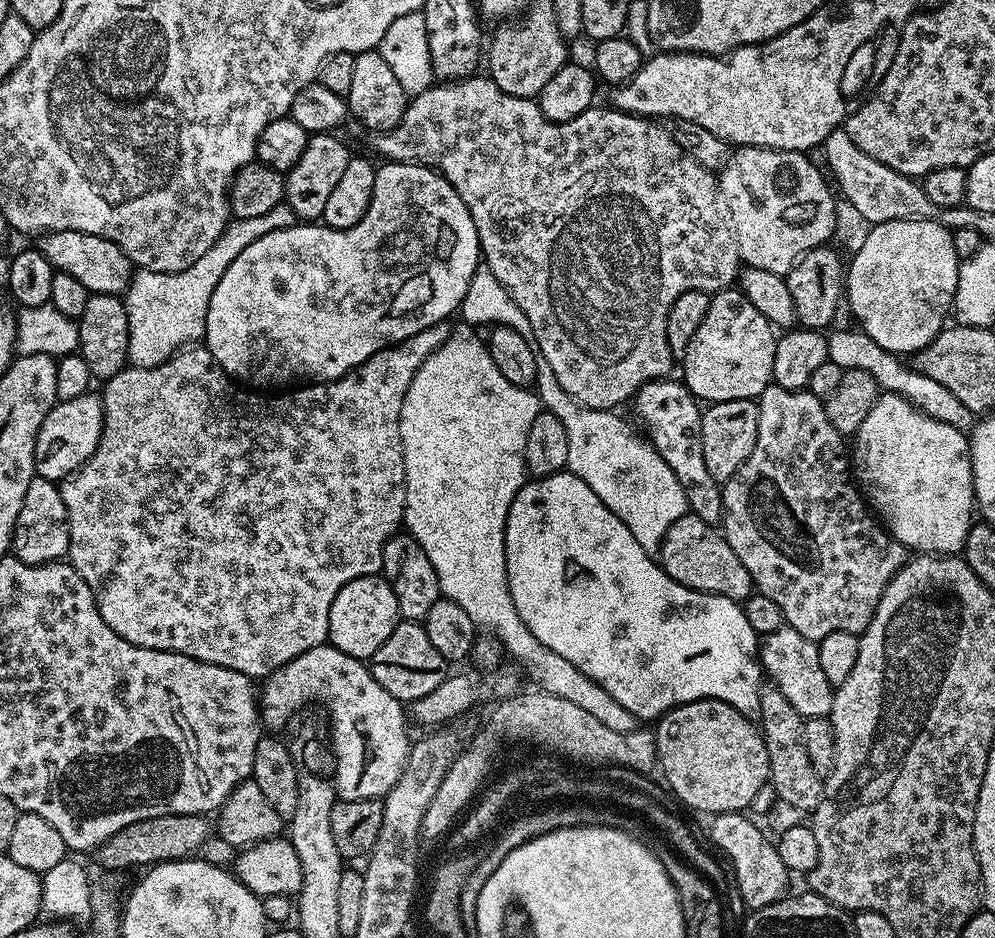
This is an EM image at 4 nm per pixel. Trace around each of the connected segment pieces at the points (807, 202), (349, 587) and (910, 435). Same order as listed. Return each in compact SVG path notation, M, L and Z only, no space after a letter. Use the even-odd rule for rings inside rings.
M740 146L723 161L718 172L718 196L726 209L738 256L745 265L787 277L788 271L811 248L819 248L832 238L836 224L837 197L832 197L824 176L803 152L779 152L777 148Z
M383 575L359 576L338 590L330 606L328 640L333 648L342 650L342 654L350 654L355 660L367 661L379 650L382 642L390 638L401 620L398 598L394 598L394 590Z
M895 394L877 395L876 403L866 414L862 426L854 434L850 444L850 464L854 469L854 480L858 485L858 491L864 497L869 509L878 517L881 525L886 529L888 535L903 544L905 549L916 554L935 554L937 556L955 556L963 553L964 543L968 538L968 531L971 530L974 517L974 497L972 494L972 458L970 455L970 440L961 429L950 426L946 422L938 422L920 411L915 404L910 403L902 396Z

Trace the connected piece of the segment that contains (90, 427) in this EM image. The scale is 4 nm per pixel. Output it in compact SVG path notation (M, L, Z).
M87 394L60 400L46 414L36 439L36 475L47 480L63 481L77 472L94 454L104 425L104 401L99 395Z

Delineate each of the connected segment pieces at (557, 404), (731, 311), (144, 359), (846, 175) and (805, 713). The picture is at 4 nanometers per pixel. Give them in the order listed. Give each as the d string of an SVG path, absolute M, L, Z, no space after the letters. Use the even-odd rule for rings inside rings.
M536 361L536 395L541 407L553 413L566 428L569 443L567 471L586 482L590 488L604 488L600 498L604 505L634 534L638 544L649 552L659 549L664 534L677 518L687 515L688 499L677 475L651 445L630 437L631 428L609 409L586 408L562 389L548 362ZM624 504L632 504L632 516L620 512Z
M721 290L709 299L706 316L698 322L698 328L694 330L694 336L690 338L690 344L687 350L684 351L682 357L682 363L684 363L683 383L693 397L704 402L756 400L768 389L768 385L772 380L774 350L776 349L777 339L774 325L756 309L754 302L750 302L744 297L743 292L739 290Z
M282 202L278 206L274 206L274 210L266 210L266 214L258 214L258 218L233 219L225 227L224 233L216 239L214 246L210 246L210 250L206 250L206 254L202 254L202 258L198 258L198 262L194 262L194 266L190 266L186 270L181 272L137 271L134 282L129 283L126 289L129 359L135 364L135 367L156 368L159 364L165 364L177 352L203 341L206 330L204 304L210 306L210 298L214 294L218 282L226 274L230 262L234 262L234 258L238 258L238 254L242 254L242 250L246 250L246 246L250 246L250 242L254 242L258 237L270 234L274 230L291 228L297 223L297 220L291 206Z
M842 126L832 131L824 140L822 145L823 152L827 164L830 166L841 190L845 194L843 196L845 201L852 204L871 225L880 224L882 221L913 219L916 217L919 219L935 219L938 215L941 223L950 224L950 221L956 216L953 209L943 209L940 212L940 209L934 206L929 198L927 198L923 187L917 181L915 183L912 179L908 178L907 176L909 175L907 173L891 170L890 167L882 165L882 162L870 158L868 154L858 149L858 146L854 145L853 139L850 138L848 132Z
M787 626L771 629L758 644L758 659L763 675L772 679L769 680L771 687L784 695L786 702L794 706L801 718L827 717L831 710L834 685L826 682L826 674L822 674L816 645L817 641L808 640L798 634L798 630Z

